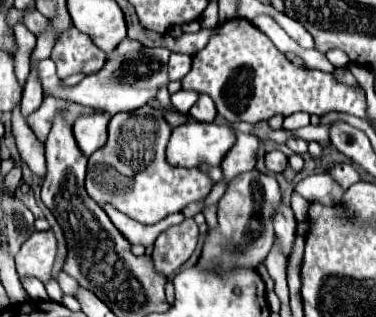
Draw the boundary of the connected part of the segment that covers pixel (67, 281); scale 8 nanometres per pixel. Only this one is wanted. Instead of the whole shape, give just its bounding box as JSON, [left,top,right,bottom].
[57,272,79,296]

